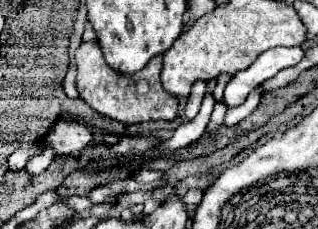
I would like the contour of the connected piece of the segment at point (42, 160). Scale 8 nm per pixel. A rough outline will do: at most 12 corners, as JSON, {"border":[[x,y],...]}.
{"border":[[45,147],[25,165],[29,177],[41,175],[53,161],[53,149]]}

